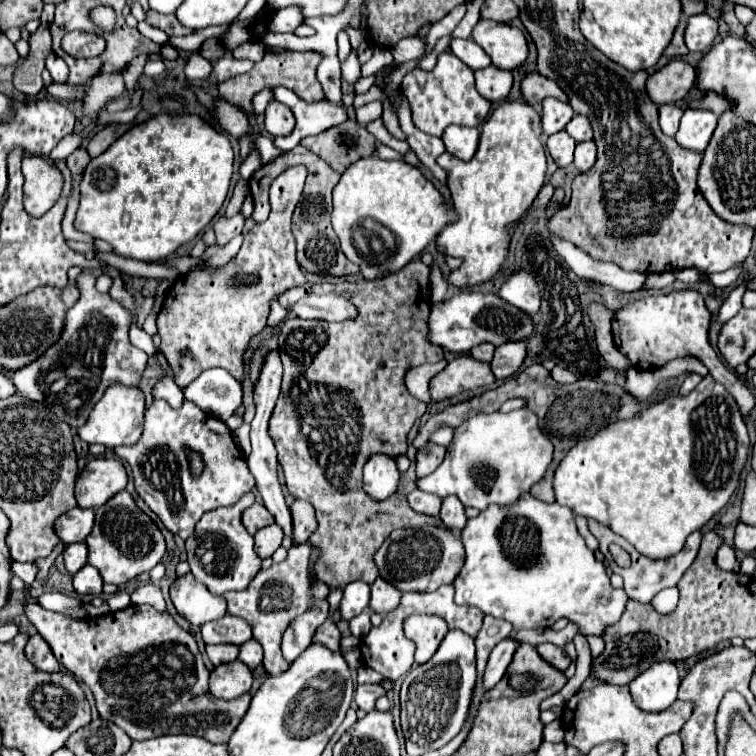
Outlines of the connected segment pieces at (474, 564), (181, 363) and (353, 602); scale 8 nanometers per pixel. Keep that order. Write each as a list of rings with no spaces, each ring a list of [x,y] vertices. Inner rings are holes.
[[[523,494],[511,506],[491,506],[491,508],[479,512],[479,516],[467,520],[465,528],[461,530],[461,542],[465,548],[465,564],[453,582],[455,602],[467,604],[467,606],[477,606],[485,614],[491,614],[495,618],[503,618],[503,620],[511,622],[515,626],[515,630],[549,628],[559,618],[567,618],[569,622],[579,626],[579,634],[603,636],[607,626],[619,622],[619,618],[625,610],[625,604],[629,600],[625,590],[615,590],[611,586],[603,562],[599,562],[593,556],[593,552],[585,546],[585,540],[577,532],[573,512],[567,506],[561,506],[557,502],[547,504],[547,502],[533,498],[531,494]],[[507,516],[509,518],[525,518],[527,526],[529,526],[529,536],[531,536],[531,532],[539,532],[539,542],[533,548],[531,564],[529,564],[529,552],[527,552],[527,566],[525,568],[513,564],[501,548],[499,530],[501,530]]]
[[[293,166],[279,174],[271,184],[269,218],[245,234],[237,256],[225,268],[197,270],[179,276],[167,292],[157,316],[161,336],[159,350],[167,358],[179,388],[185,388],[203,370],[215,366],[243,380],[243,352],[249,348],[249,340],[265,328],[271,298],[305,284],[305,274],[297,262],[295,238],[291,234],[291,216],[303,194],[305,178],[307,168],[303,166]]]
[[[351,582],[343,590],[343,600],[341,600],[341,616],[343,620],[351,620],[357,614],[361,614],[369,606],[369,584],[365,582]]]

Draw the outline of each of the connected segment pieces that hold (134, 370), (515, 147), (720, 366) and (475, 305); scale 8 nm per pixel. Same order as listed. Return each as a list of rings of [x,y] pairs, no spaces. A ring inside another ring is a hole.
[[[81,272],[77,276],[75,284],[81,298],[67,312],[59,342],[11,376],[19,394],[45,404],[59,420],[65,420],[71,426],[83,426],[87,422],[93,406],[111,384],[119,382],[125,386],[137,386],[147,364],[147,354],[135,348],[129,340],[131,312],[109,294],[101,294],[95,288],[95,282],[97,276],[91,272]]]
[[[517,100],[503,102],[483,124],[481,142],[471,160],[464,162],[449,152],[443,152],[437,158],[437,164],[447,172],[451,200],[459,212],[459,220],[447,226],[435,240],[439,252],[463,260],[463,264],[447,276],[449,284],[457,288],[477,286],[499,274],[515,232],[515,228],[509,226],[517,224],[533,206],[533,200],[545,182],[547,160],[539,134],[541,116],[531,104]]]
[[[685,290],[685,292],[671,292],[661,296],[643,296],[631,304],[621,306],[619,310],[613,310],[611,330],[613,330],[615,346],[631,360],[635,368],[641,368],[641,370],[661,368],[669,360],[687,356],[687,354],[699,358],[709,368],[709,374],[719,384],[723,384],[727,392],[737,400],[741,412],[747,414],[755,406],[755,398],[751,390],[743,386],[735,378],[735,374],[717,358],[707,338],[709,322],[711,322],[711,312],[707,312],[703,296],[699,292]]]
[[[461,290],[453,298],[433,304],[427,328],[429,328],[429,340],[435,346],[447,348],[449,352],[455,354],[465,354],[481,342],[491,342],[499,346],[513,340],[525,340],[533,332],[533,322],[527,314],[501,300],[497,294]]]

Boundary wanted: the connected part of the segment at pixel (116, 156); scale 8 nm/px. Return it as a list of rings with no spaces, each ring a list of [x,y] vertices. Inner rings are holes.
[[[161,112],[155,120],[127,130],[107,152],[93,158],[81,182],[81,202],[75,216],[75,230],[109,242],[115,254],[143,262],[159,262],[179,246],[191,242],[219,212],[227,198],[233,174],[233,148],[225,134],[193,114]]]

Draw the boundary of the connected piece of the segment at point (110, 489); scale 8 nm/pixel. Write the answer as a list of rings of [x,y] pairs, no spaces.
[[[93,458],[75,480],[79,508],[103,506],[111,496],[127,486],[127,472],[117,458]]]

